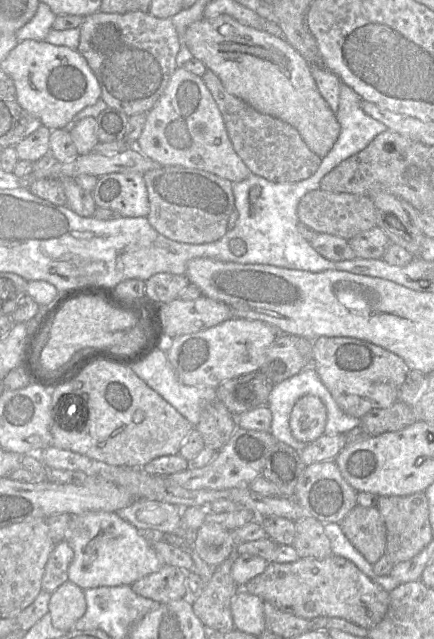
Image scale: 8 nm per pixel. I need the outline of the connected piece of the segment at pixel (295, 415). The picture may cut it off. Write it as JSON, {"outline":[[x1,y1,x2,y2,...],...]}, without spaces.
{"outline":[[314,395,300,397,294,404,289,418,292,435,304,443,311,443,324,435,326,423,326,406]]}

